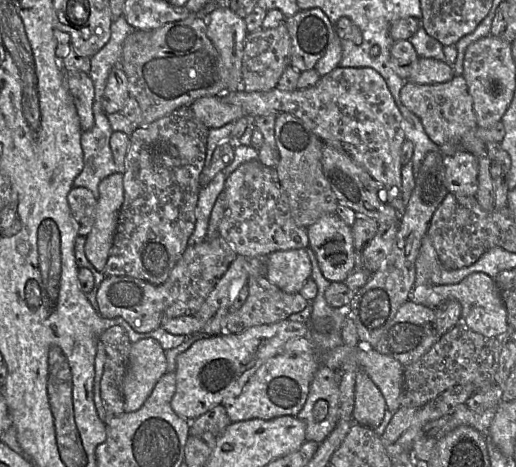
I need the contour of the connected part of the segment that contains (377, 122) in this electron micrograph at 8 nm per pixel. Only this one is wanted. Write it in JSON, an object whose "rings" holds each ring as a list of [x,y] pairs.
{"rings":[[[337,67],[332,72],[321,77],[319,82],[307,89],[283,91],[277,87],[269,91],[226,91],[219,95],[228,104],[239,106],[249,118],[255,118],[268,113],[286,112],[301,119],[322,141],[353,159],[362,166],[381,186],[382,193],[400,216],[406,204],[402,196],[402,163],[401,146],[405,139],[402,128],[402,114],[395,103],[384,78],[370,67]]]}

